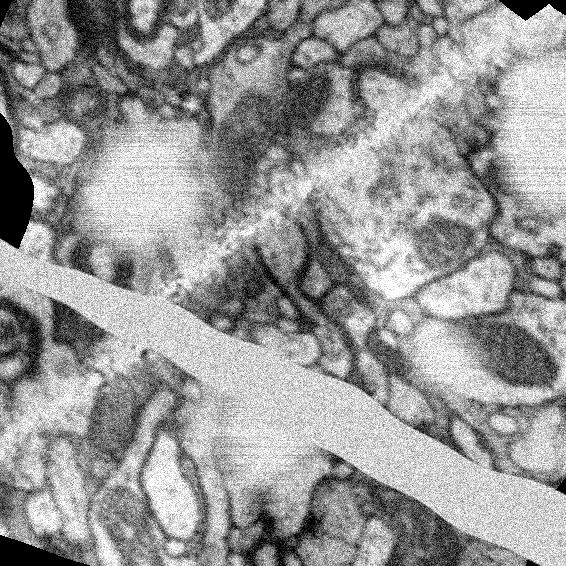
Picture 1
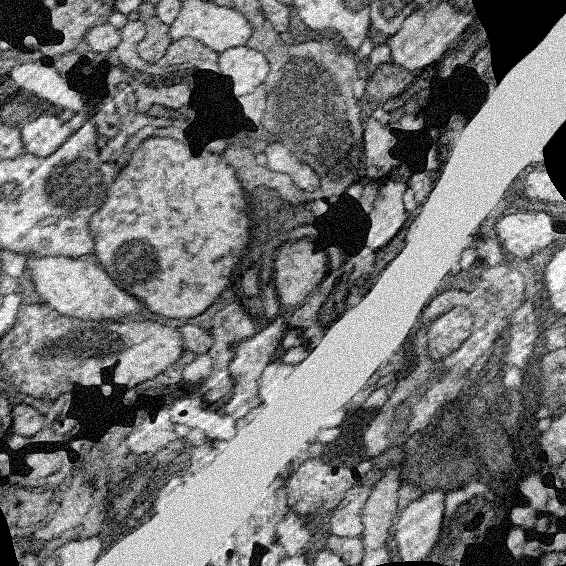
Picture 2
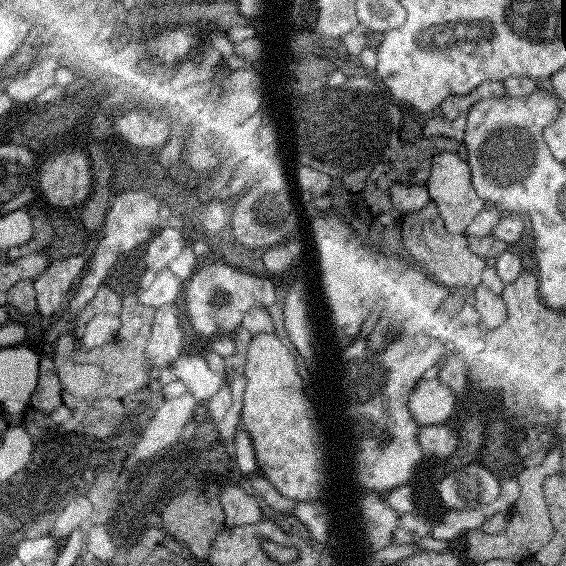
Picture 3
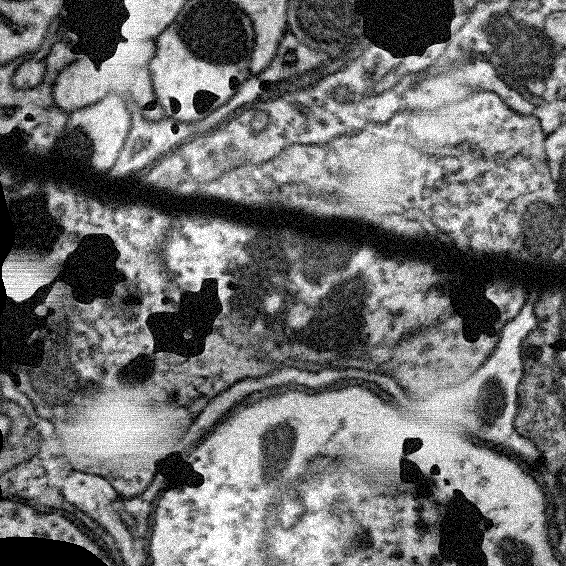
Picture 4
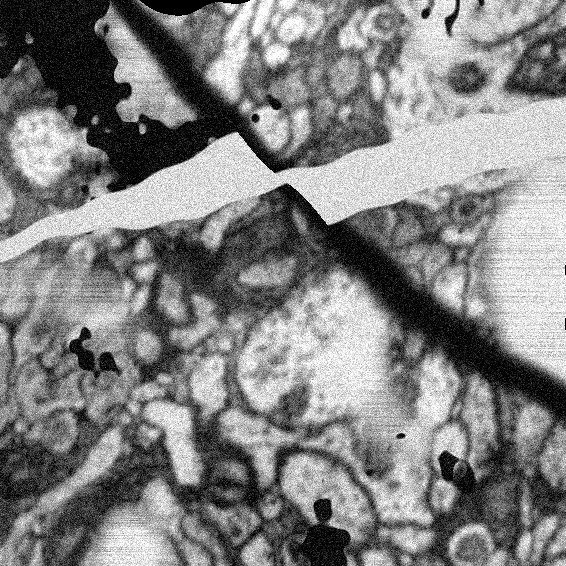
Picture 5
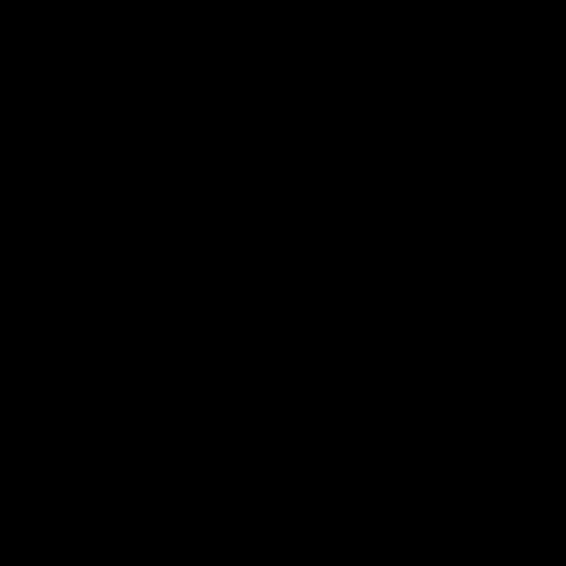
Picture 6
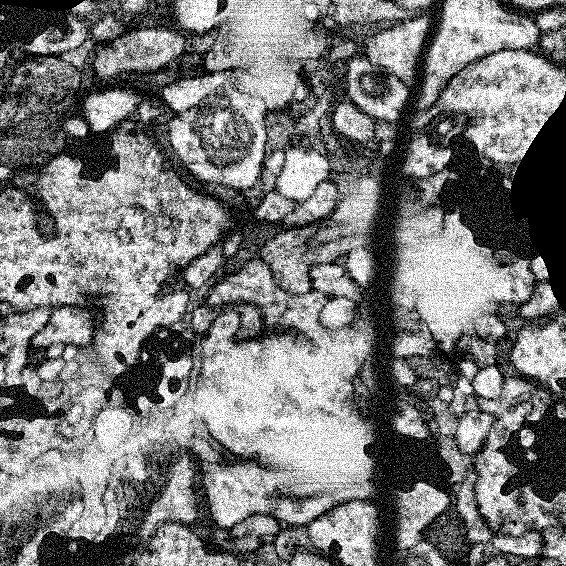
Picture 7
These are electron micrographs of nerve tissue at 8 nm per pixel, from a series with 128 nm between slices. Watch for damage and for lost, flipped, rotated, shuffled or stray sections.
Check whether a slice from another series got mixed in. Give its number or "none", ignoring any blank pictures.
4

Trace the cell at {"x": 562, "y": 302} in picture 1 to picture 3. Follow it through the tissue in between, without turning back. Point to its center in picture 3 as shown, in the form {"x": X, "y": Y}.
{"x": 299, "y": 456}

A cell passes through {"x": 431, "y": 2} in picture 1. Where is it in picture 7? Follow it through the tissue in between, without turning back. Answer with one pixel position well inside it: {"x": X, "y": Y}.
{"x": 488, "y": 382}

